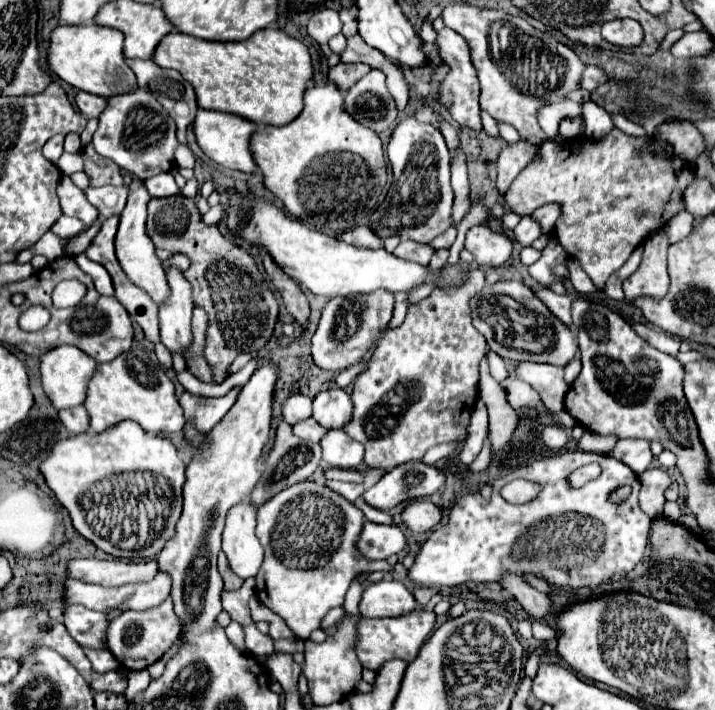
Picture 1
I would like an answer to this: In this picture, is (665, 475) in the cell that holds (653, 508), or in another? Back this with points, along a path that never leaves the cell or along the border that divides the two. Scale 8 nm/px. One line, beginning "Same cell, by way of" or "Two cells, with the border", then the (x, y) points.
Same cell, by way of (658, 492)

